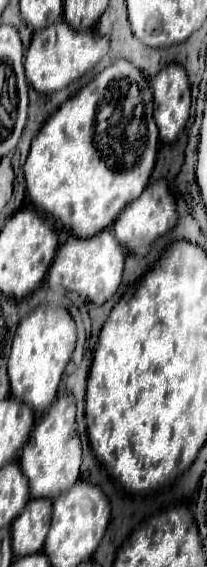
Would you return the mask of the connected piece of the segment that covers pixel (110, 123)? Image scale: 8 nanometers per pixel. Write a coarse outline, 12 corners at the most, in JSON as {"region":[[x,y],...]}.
{"region":[[127,59],[35,135],[27,195],[75,237],[143,193],[159,133]]}

